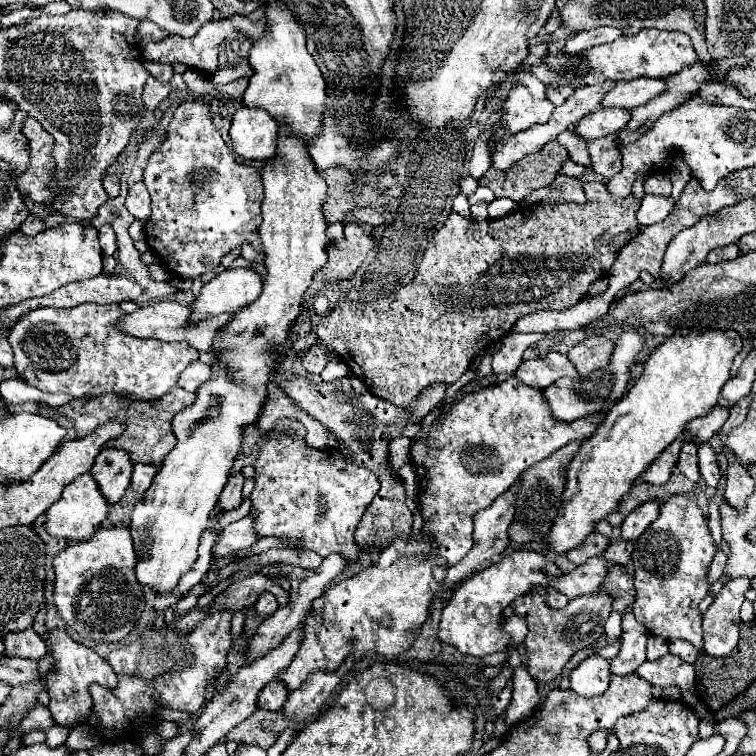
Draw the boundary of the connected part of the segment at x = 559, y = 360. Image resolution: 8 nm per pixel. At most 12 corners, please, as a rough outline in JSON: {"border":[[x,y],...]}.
{"border":[[560,352],[526,360],[516,370],[528,386],[548,388],[578,372]]}

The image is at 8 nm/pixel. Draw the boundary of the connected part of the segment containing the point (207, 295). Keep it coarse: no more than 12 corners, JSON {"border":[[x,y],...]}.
{"border":[[224,270],[192,302],[188,322],[238,312],[260,296],[260,274]]}

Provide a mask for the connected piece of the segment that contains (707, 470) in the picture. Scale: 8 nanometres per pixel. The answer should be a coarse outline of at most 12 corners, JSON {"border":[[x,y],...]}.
{"border":[[710,444],[698,449],[699,468],[707,486],[720,484],[716,454]]}

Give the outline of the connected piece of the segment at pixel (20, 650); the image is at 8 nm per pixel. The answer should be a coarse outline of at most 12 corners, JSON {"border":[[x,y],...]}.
{"border":[[32,630],[4,634],[4,656],[42,658],[44,640]]}

